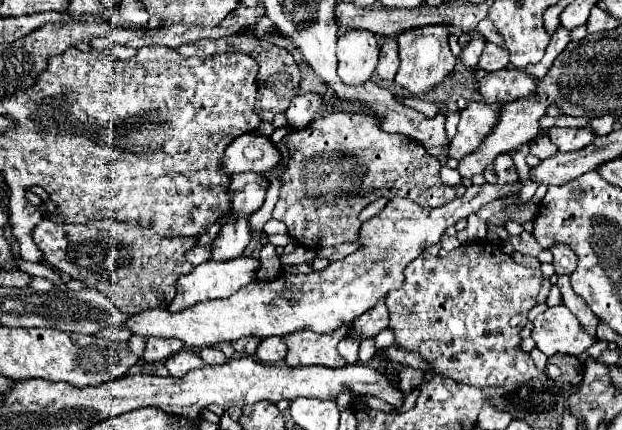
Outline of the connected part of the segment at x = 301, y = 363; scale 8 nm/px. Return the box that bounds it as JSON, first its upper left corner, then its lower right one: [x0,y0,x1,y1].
[283,327,349,367]

